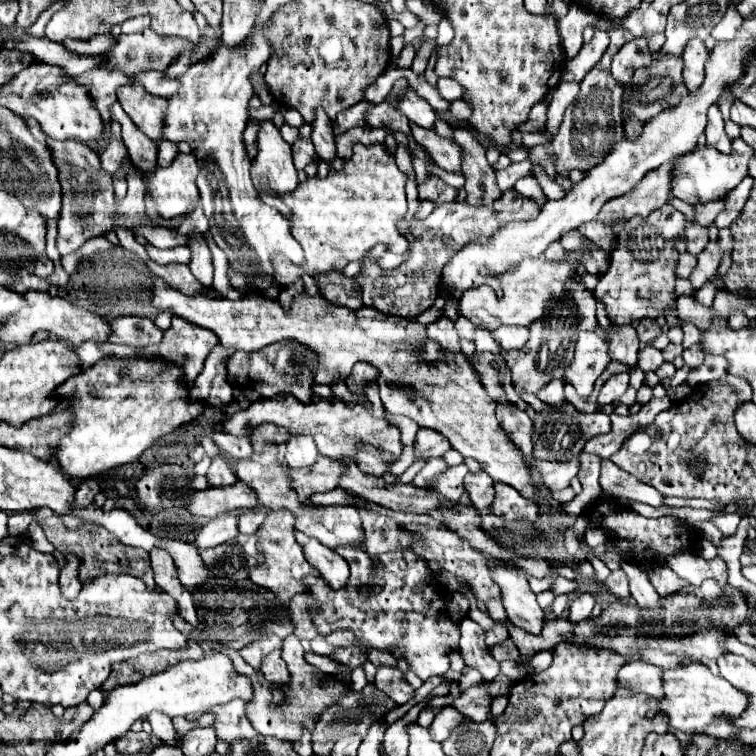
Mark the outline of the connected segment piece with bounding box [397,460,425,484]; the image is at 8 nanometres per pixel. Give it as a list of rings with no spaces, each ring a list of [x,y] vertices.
[[[419,460],[419,462],[411,464],[411,466],[407,468],[407,472],[405,472],[405,474],[401,474],[401,476],[397,478],[397,482],[399,482],[399,484],[409,484],[409,482],[415,478],[415,474],[417,474],[423,466],[425,466],[425,460]]]

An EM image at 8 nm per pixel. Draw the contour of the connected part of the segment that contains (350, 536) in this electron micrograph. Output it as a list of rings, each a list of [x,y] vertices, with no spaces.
[[[345,504],[319,508],[315,514],[311,514],[311,508],[305,506],[303,514],[295,520],[295,528],[333,550],[337,546],[359,546],[363,542],[363,532],[357,532],[363,530],[359,512]]]

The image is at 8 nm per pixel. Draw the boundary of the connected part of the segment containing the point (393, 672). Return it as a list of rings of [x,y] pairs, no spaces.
[[[377,668],[375,688],[387,694],[395,704],[405,704],[413,698],[413,688],[407,684],[403,674],[397,668]]]

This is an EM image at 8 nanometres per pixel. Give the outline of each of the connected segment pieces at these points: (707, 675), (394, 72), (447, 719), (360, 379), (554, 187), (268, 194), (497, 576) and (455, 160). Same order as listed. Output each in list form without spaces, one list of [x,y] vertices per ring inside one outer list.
[[[679,662],[677,668],[663,672],[663,696],[659,698],[659,710],[667,716],[667,724],[675,730],[703,730],[713,718],[739,716],[747,708],[747,696],[733,688],[725,678],[713,674],[699,662]]]
[[[389,68],[387,72],[383,72],[383,74],[379,76],[379,80],[377,80],[375,84],[371,84],[371,86],[367,88],[367,92],[365,92],[365,98],[367,98],[369,102],[375,102],[375,104],[383,102],[383,100],[387,98],[387,94],[391,92],[391,88],[393,88],[393,82],[395,82],[397,78],[401,78],[401,72],[399,72],[399,68]]]
[[[449,706],[441,708],[441,710],[437,712],[437,716],[435,716],[433,724],[429,726],[429,732],[431,732],[433,740],[443,742],[445,738],[449,738],[449,736],[451,736],[451,732],[461,724],[461,720],[463,720],[463,718],[465,718],[463,714],[459,714],[457,710],[453,710],[453,708],[449,708]]]
[[[359,362],[359,364],[355,364],[351,376],[353,376],[353,382],[349,384],[349,390],[351,390],[351,392],[359,392],[359,390],[365,386],[365,384],[363,384],[365,380],[373,380],[373,378],[379,376],[379,370],[375,370],[373,364]]]
[[[533,162],[533,177],[537,178],[538,183],[540,184],[543,192],[547,196],[548,199],[558,200],[565,196],[565,190],[557,184],[557,182],[550,178],[545,170],[536,162]]]
[[[263,120],[259,122],[259,132],[257,132],[257,156],[253,158],[253,166],[251,166],[251,178],[253,184],[261,196],[261,200],[273,208],[277,208],[283,216],[287,216],[287,206],[273,196],[273,192],[283,194],[283,192],[293,192],[295,186],[299,184],[297,180],[297,170],[293,166],[293,158],[291,158],[291,146],[281,138],[279,128],[271,122],[271,120]]]
[[[497,562],[491,568],[491,578],[501,590],[507,618],[515,626],[519,626],[531,634],[537,634],[545,624],[545,616],[537,604],[535,594],[529,588],[527,576],[515,568],[509,568],[503,562]]]
[[[419,126],[411,128],[411,136],[415,144],[419,144],[437,166],[449,172],[461,170],[461,148],[451,138],[441,138],[433,130],[419,128]]]

